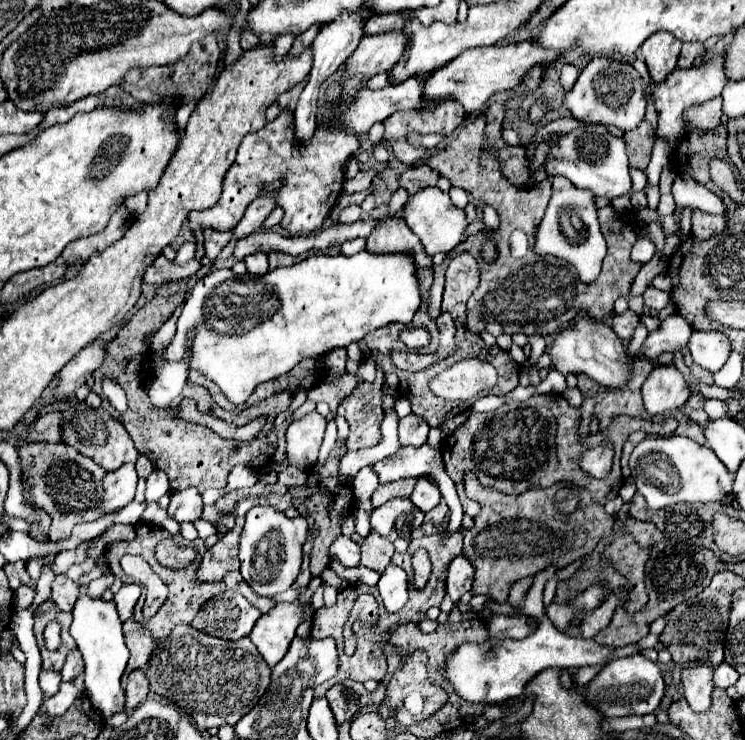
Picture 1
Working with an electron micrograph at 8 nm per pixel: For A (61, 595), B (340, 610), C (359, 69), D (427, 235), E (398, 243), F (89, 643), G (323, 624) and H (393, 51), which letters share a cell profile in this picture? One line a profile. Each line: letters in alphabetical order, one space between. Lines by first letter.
A
B G
C H
D
E
F

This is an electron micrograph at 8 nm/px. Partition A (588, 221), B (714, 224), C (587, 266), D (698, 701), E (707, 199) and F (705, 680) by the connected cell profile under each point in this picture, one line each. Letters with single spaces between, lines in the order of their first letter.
A C
B
D F
E

